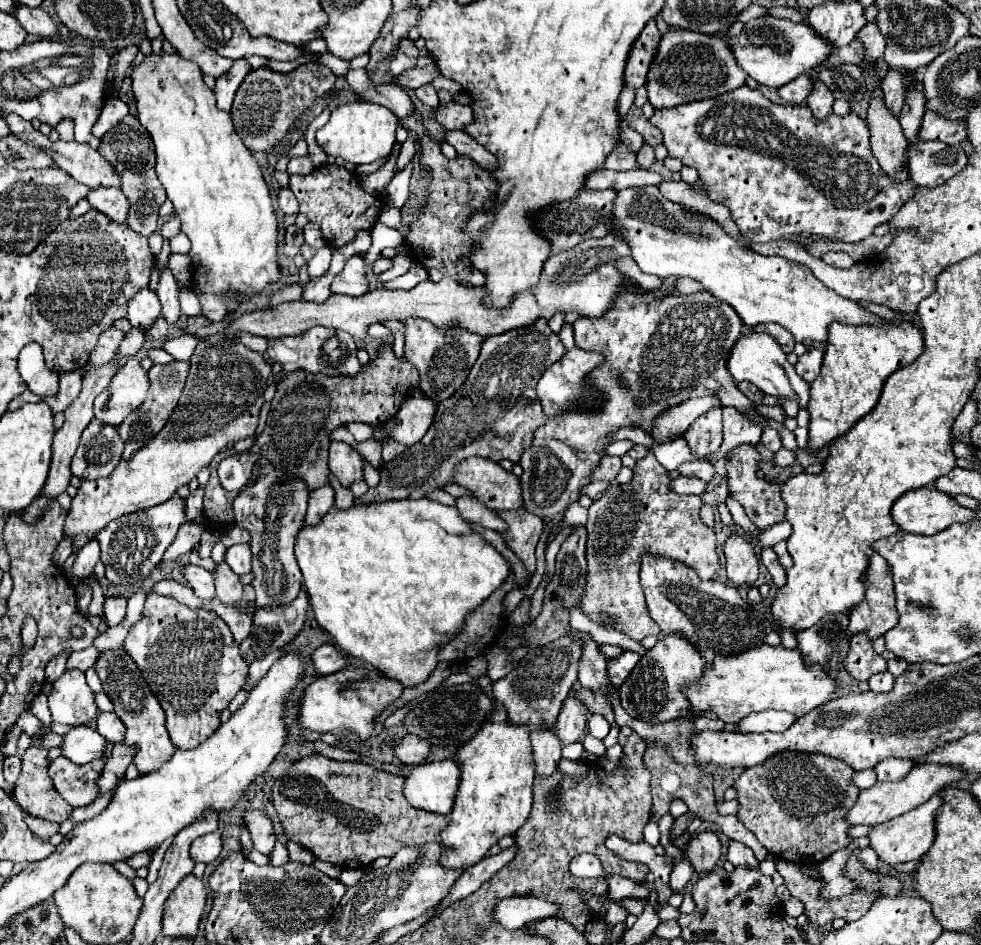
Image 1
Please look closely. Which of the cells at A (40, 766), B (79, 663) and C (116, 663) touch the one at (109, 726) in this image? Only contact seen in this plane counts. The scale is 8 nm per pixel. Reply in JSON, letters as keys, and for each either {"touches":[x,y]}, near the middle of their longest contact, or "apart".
{"A":"apart","B":"apart","C":{"touches":[122,723]}}

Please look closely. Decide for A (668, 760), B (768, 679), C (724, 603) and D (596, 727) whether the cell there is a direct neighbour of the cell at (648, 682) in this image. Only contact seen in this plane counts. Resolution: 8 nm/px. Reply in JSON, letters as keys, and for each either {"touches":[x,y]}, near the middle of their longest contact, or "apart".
{"A":{"touches":[643,719]},"B":{"touches":[690,682]},"C":{"touches":[690,641]},"D":"apart"}

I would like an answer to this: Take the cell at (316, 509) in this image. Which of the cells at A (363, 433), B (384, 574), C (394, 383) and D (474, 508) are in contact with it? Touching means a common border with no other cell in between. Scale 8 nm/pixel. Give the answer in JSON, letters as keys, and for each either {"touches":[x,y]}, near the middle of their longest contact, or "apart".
{"A":"apart","B":{"touches":[320,518]},"C":{"touches":[320,486]},"D":"apart"}

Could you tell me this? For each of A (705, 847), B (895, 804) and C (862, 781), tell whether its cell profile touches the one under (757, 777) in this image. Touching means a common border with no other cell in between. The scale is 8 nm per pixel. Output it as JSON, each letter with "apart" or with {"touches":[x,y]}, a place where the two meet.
{"A":"apart","B":{"touches":[850,809]},"C":{"touches":[853,782]}}

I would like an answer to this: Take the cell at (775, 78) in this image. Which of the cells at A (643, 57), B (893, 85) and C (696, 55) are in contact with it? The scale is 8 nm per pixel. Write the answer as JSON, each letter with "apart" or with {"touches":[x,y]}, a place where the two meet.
{"A":"apart","B":"apart","C":{"touches":[733,57]}}

